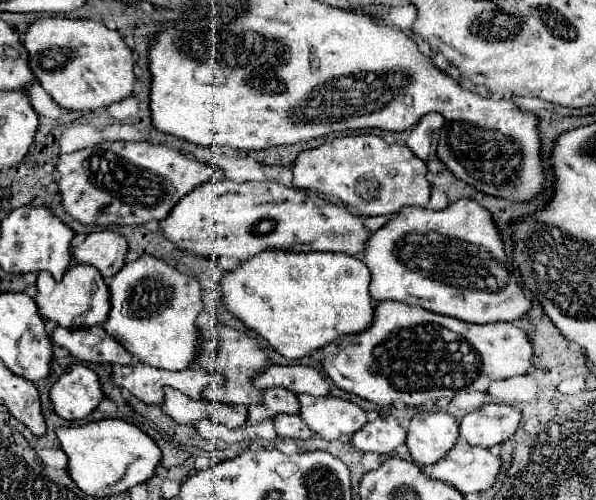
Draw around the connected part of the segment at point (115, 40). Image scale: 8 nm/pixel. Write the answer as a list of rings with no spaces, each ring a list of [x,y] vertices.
[[[65,16],[41,18],[29,26],[23,46],[29,52],[29,66],[35,72],[37,82],[61,108],[97,110],[133,94],[133,84],[135,84],[133,50],[125,44],[123,36],[117,30],[109,30],[105,24],[93,20],[71,20]]]

